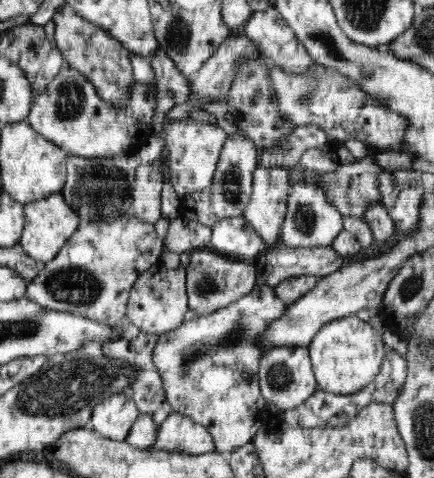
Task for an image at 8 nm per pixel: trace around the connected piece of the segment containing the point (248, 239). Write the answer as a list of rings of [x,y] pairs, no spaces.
[[[244,216],[218,221],[211,228],[212,247],[222,254],[242,256],[243,261],[253,262],[268,250],[266,243],[256,234]]]

